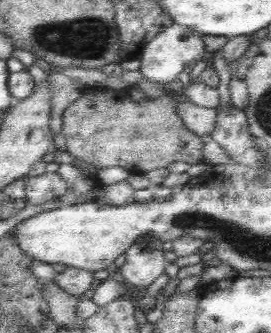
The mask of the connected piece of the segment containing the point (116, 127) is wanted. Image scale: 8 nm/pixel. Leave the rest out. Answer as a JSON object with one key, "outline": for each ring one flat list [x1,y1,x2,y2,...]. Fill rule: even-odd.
{"outline":[[91,89,91,93,81,94,71,105,65,107,62,113,62,125,61,125,61,134,65,138,67,149,73,157,77,157,77,159,83,159,83,161,87,161,87,163,92,163,95,165,96,170,99,167,115,167,118,165,119,167,124,167,128,169,130,172,143,172,151,171,151,169,159,169,159,168,166,168,169,163,173,161,184,161,188,164,197,163,197,161,203,161,201,147,203,147,203,142,196,133,189,131,181,122,181,118,177,115,177,110,175,110,175,96,174,93,168,93,167,95,163,95,157,99,150,99,144,104,133,103,133,101,129,100,128,98,119,99,117,95,114,93,115,91,109,89,105,91,105,93,95,93,93,89]]}

